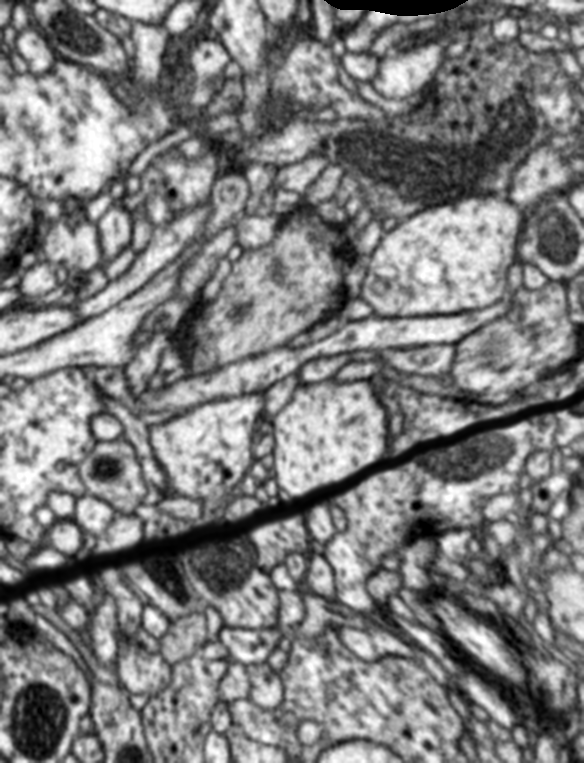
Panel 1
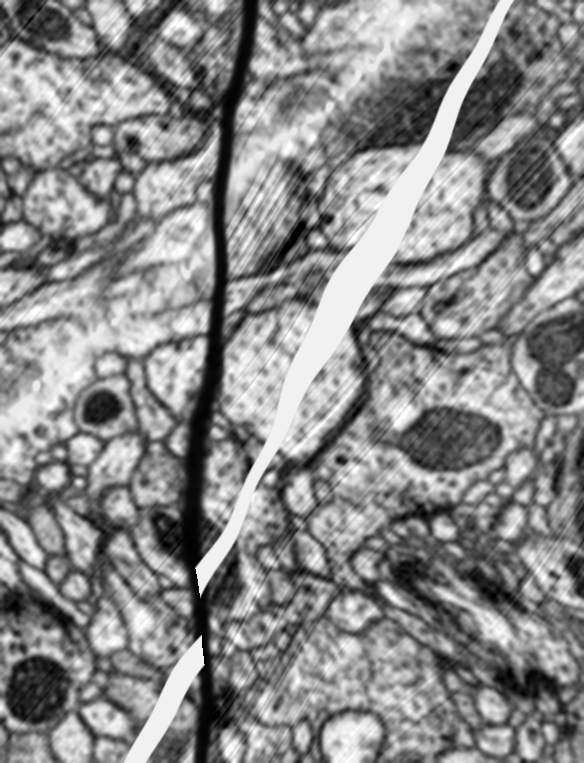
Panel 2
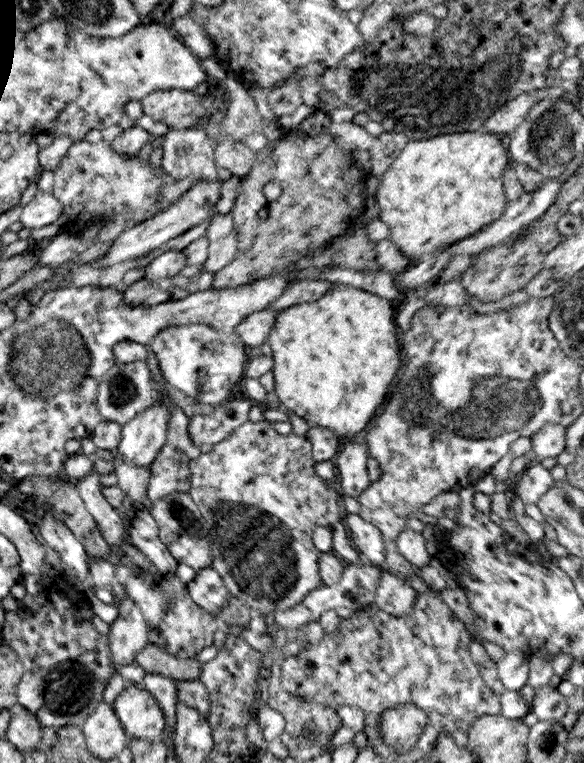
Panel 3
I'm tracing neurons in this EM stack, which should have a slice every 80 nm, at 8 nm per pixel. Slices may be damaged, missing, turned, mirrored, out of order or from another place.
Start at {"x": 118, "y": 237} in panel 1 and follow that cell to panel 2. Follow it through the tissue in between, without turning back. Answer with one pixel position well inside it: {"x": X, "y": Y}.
{"x": 99, "y": 173}

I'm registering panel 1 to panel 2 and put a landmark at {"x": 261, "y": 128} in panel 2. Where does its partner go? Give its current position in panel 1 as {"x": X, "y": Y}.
{"x": 319, "y": 165}

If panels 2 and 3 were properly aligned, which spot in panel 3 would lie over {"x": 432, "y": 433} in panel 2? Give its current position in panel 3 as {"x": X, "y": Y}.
{"x": 474, "y": 402}

